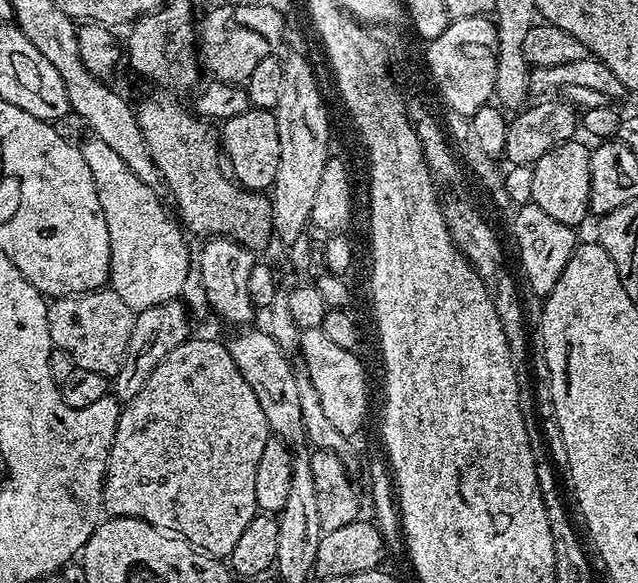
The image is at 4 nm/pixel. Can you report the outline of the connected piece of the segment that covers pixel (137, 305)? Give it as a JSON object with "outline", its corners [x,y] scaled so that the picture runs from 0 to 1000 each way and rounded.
{"outline":[[[141,235],[125,252],[125,261],[130,274],[136,274],[136,288],[143,288],[143,309],[149,309],[149,329],[174,405],[169,489],[210,535],[282,513],[284,496],[296,477],[296,456],[299,463],[296,422],[273,369],[265,369],[246,341],[248,328],[224,316],[161,240]]]}

